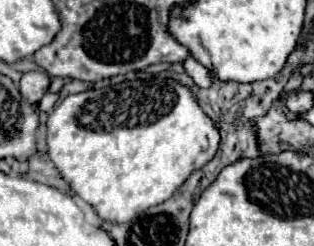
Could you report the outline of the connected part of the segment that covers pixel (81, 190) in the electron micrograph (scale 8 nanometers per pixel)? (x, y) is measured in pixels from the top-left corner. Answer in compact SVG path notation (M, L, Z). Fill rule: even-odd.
M165 77L123 81L111 87L69 95L49 113L47 119L51 161L59 167L71 189L89 203L101 219L111 223L131 221L141 211L167 201L195 169L201 169L211 157L215 157L219 141L219 129L215 129L209 115L199 109L191 89Z

